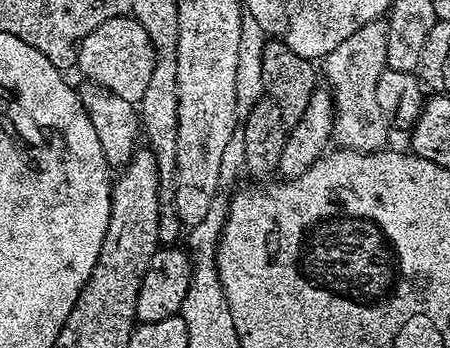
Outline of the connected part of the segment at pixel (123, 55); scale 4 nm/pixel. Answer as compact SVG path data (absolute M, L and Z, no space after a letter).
M121 16L106 20L106 24L98 24L90 36L81 40L76 48L75 69L81 70L87 81L114 92L114 96L139 104L154 71L155 56L156 50L146 28L133 16Z

